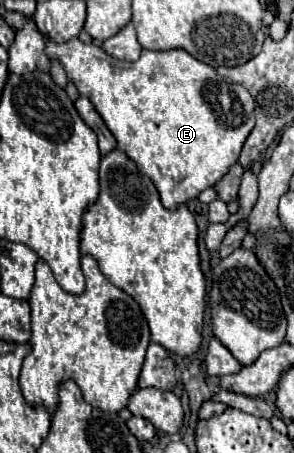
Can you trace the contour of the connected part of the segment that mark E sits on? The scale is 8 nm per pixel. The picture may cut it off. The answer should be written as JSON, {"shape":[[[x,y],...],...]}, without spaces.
{"shape":[[[73,38],[67,44],[45,40],[45,44],[47,56],[59,58],[79,94],[87,96],[105,120],[117,140],[117,148],[123,150],[137,164],[137,168],[153,180],[163,206],[169,210],[197,198],[201,190],[219,182],[229,166],[237,162],[241,146],[255,126],[251,94],[241,84],[221,78],[213,66],[195,60],[185,50],[143,50],[137,62],[121,62],[109,56],[103,48],[83,44],[79,38]]]}

